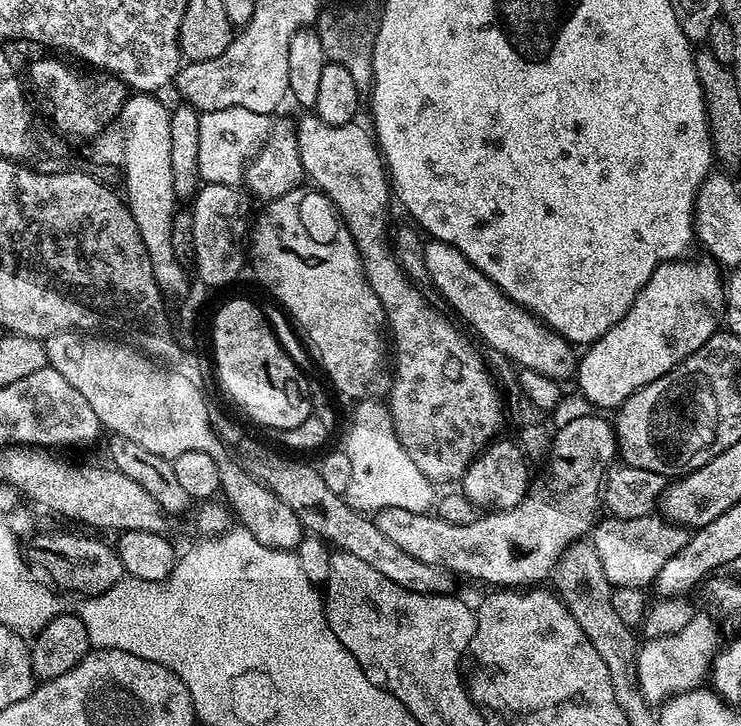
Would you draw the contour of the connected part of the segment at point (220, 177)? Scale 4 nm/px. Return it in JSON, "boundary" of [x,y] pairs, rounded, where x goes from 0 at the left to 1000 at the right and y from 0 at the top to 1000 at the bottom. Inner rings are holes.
{"boundary":[[[306,149],[293,154],[270,156],[267,174],[267,229],[275,253],[328,255],[336,225],[363,191],[370,168],[367,160],[343,157],[343,152]]]}

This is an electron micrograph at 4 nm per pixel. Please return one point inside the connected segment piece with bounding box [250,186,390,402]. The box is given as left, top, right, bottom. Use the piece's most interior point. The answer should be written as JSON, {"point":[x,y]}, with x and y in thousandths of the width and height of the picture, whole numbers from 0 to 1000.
{"point":[406,344]}

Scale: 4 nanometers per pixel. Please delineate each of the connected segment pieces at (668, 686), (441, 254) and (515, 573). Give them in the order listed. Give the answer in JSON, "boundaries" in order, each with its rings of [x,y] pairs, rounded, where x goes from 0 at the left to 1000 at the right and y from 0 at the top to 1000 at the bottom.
{"boundaries":[[[[943,846],[935,847],[934,854],[912,873],[881,882],[870,880],[864,887],[858,919],[866,961],[872,961],[877,971],[891,972],[906,959],[946,946],[957,935],[961,912],[973,891],[970,862],[958,850]]],[[[579,329],[572,337],[572,365],[578,386],[588,395],[590,405],[633,453],[637,450],[667,483],[675,485],[669,488],[703,508],[714,507],[726,515],[737,515],[737,521],[744,523],[761,526],[765,518],[768,522],[776,514],[780,490],[772,486],[776,485],[773,475],[677,405],[677,399],[672,399],[672,394],[661,388],[661,383],[656,383],[656,377],[641,369],[613,339]]],[[[814,572],[777,573],[757,587],[742,606],[737,629],[740,657],[717,668],[704,691],[696,700],[664,702],[657,708],[644,709],[640,719],[629,725],[611,725],[609,719],[595,716],[578,705],[555,705],[541,700],[522,700],[506,707],[505,715],[510,730],[516,730],[520,741],[526,741],[532,752],[538,752],[553,763],[553,769],[564,769],[564,774],[575,774],[587,782],[599,782],[603,788],[619,795],[633,793],[637,799],[649,799],[659,807],[673,807],[680,813],[691,813],[698,807],[723,807],[727,799],[738,800],[744,795],[756,766],[775,748],[787,745],[804,726],[812,705],[812,654],[810,649],[834,628],[831,616],[831,591],[825,577],[814,579]]]]}

